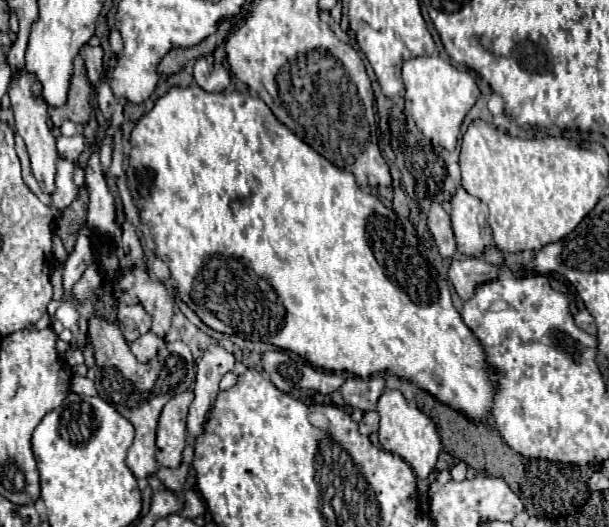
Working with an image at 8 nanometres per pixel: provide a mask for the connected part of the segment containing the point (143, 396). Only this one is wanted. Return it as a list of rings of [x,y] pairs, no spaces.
[[[92,314],[88,318],[88,338],[90,348],[96,358],[96,388],[98,396],[112,404],[120,416],[124,416],[134,428],[134,444],[128,450],[126,464],[132,474],[140,478],[150,478],[158,470],[156,462],[156,424],[164,404],[176,394],[190,388],[196,376],[196,364],[190,354],[190,348],[184,342],[168,344],[150,364],[142,364],[130,352],[128,342],[124,340],[118,324],[108,322],[102,316]]]

